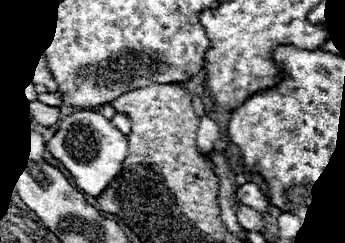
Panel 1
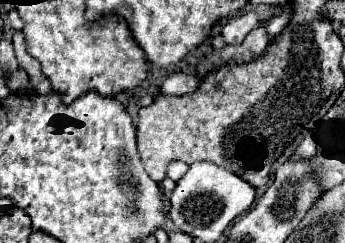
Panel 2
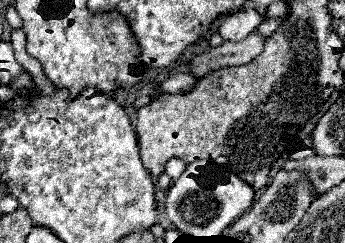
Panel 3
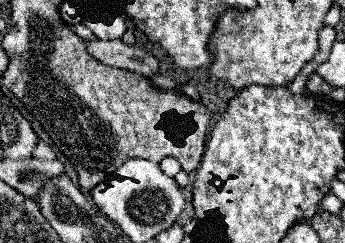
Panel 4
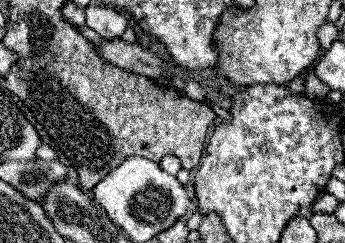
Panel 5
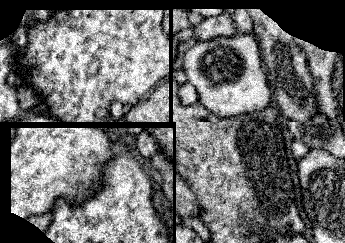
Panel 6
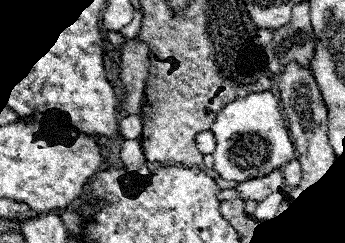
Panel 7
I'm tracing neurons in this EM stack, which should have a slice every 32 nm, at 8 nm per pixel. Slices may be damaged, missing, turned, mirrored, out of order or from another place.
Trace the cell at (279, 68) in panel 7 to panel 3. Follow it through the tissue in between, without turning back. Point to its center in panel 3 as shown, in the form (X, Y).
(324, 173)

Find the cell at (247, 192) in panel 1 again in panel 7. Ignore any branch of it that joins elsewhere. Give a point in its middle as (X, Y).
(118, 12)

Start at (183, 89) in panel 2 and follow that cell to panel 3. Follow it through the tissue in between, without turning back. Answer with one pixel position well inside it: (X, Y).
(178, 84)

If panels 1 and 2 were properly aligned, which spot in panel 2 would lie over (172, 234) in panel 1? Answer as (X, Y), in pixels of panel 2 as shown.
(284, 108)

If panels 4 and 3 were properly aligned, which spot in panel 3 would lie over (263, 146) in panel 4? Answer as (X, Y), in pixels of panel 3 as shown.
(81, 146)

